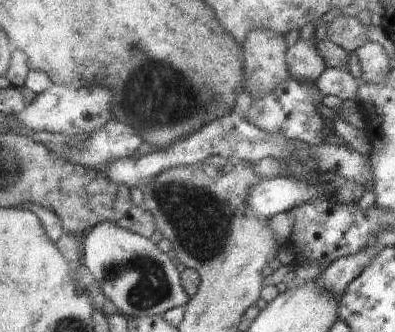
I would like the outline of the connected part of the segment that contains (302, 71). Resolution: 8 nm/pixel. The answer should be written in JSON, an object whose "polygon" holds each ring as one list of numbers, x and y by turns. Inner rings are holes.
{"polygon":[[301,41,288,47,285,54,288,72,294,80,316,82,327,69,313,41]]}

